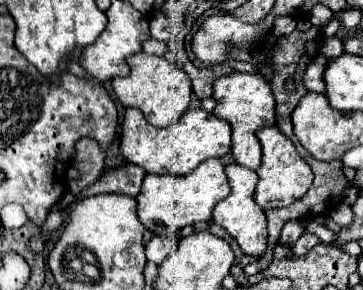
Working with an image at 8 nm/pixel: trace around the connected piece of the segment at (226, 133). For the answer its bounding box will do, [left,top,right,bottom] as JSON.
[120,108,230,174]

